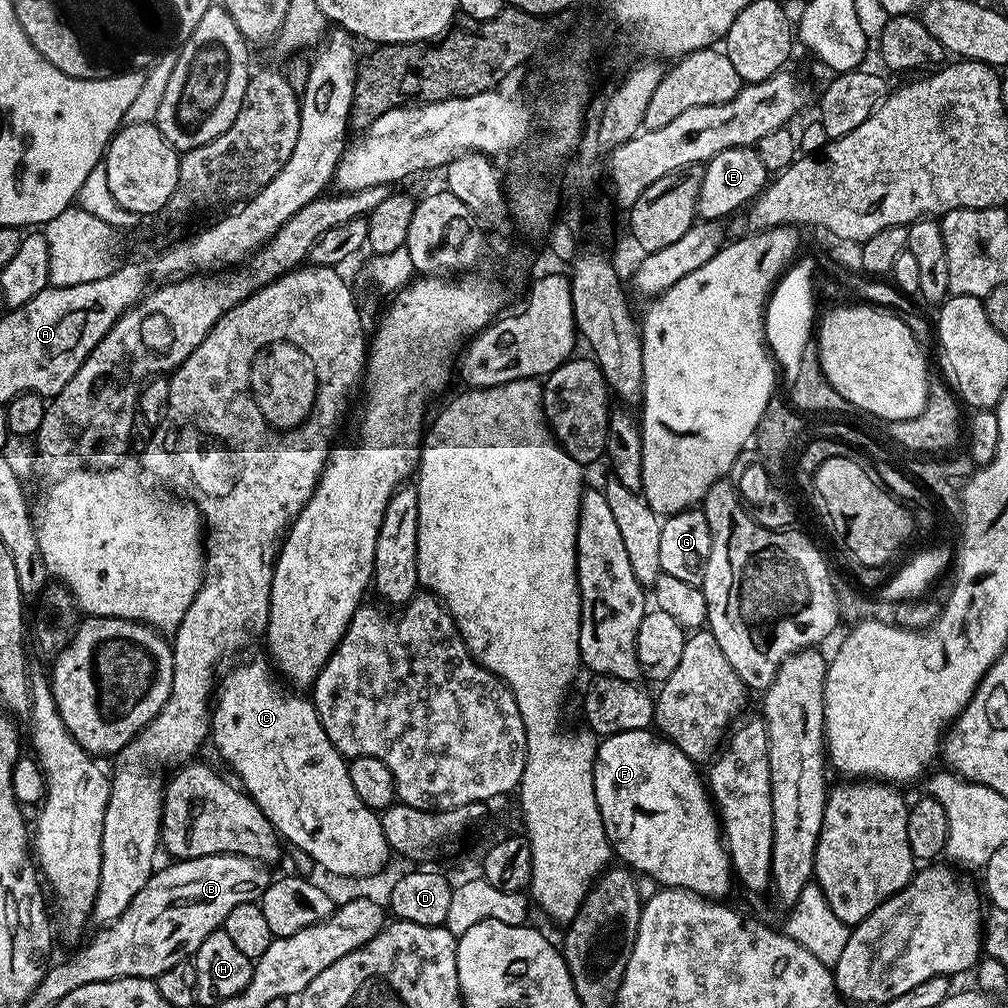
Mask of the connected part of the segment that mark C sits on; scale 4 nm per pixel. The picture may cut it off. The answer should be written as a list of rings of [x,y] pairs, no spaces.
[[[267,659],[252,660],[249,664],[240,664],[237,668],[232,668],[228,673],[221,675],[218,680],[218,691],[214,696],[214,707],[212,710],[212,727],[210,729],[211,743],[216,743],[216,748],[220,751],[220,756],[236,771],[235,779],[242,785],[243,791],[247,792],[252,800],[266,814],[266,818],[276,827],[285,841],[288,840],[296,848],[301,848],[310,859],[316,864],[321,864],[328,872],[333,872],[336,876],[376,876],[388,864],[390,849],[386,842],[386,834],[382,830],[382,822],[379,815],[373,812],[358,798],[354,791],[354,785],[350,783],[350,774],[348,773],[349,761],[340,755],[339,750],[332,745],[326,730],[322,730],[322,722],[318,718],[318,710],[315,703],[307,695],[299,696],[291,687],[284,688],[283,679],[276,680],[277,673],[273,665]]]

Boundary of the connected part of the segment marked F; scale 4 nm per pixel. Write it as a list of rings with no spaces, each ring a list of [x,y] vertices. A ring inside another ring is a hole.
[[[655,731],[605,736],[596,750],[594,794],[598,798],[598,810],[602,814],[608,845],[621,865],[641,877],[644,875],[657,880],[657,885],[666,888],[685,888],[705,898],[724,898],[728,887],[734,884],[732,862],[728,859],[712,797],[696,768],[694,761],[682,754],[678,746]]]

